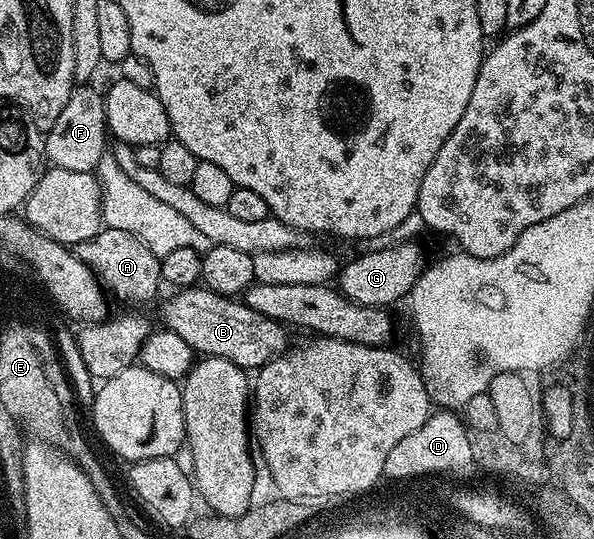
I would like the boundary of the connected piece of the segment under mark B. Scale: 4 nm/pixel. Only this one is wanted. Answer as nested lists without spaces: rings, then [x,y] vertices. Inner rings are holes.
[[[205,287],[180,289],[173,295],[175,297],[162,309],[161,324],[171,329],[176,335],[180,335],[180,339],[184,339],[184,343],[188,343],[188,347],[192,347],[195,354],[202,357],[228,359],[228,363],[236,363],[236,367],[247,371],[257,371],[269,363],[273,357],[279,357],[286,352],[288,348],[287,326],[268,319],[268,315],[260,315],[260,311],[252,311],[252,307],[248,307],[245,300],[225,297]]]

